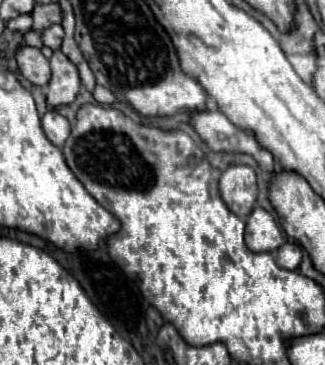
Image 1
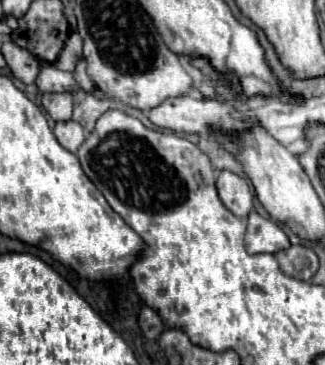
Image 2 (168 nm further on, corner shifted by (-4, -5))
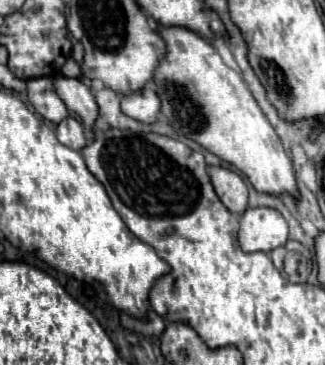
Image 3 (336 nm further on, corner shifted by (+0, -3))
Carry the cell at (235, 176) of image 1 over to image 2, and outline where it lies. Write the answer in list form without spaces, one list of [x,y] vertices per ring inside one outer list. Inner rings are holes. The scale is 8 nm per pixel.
[[[220,171],[216,179],[216,189],[222,199],[222,203],[236,215],[246,219],[250,209],[252,209],[252,191],[246,179],[242,179],[236,173],[230,171]]]

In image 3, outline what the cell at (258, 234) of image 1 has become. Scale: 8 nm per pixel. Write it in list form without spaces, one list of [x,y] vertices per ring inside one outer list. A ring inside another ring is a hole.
[[[248,207],[240,217],[238,243],[242,251],[272,251],[288,241],[288,223],[276,209]]]

